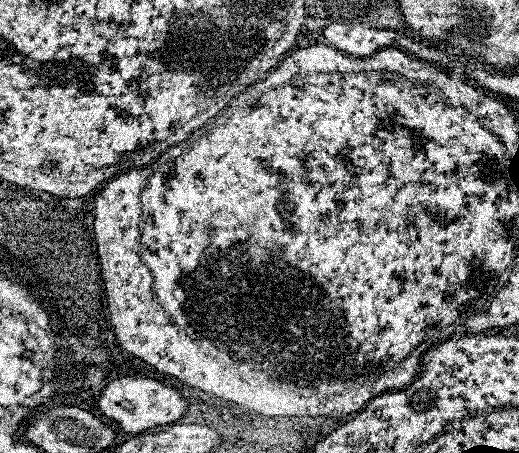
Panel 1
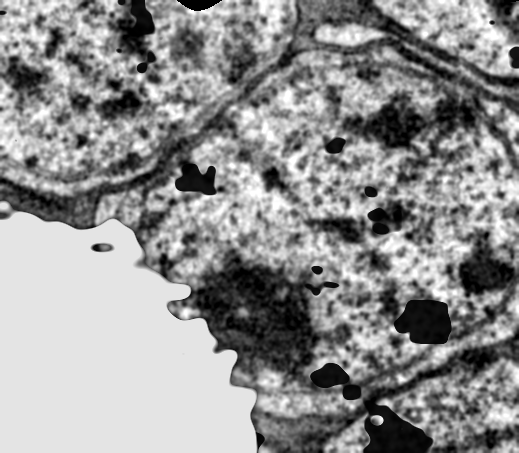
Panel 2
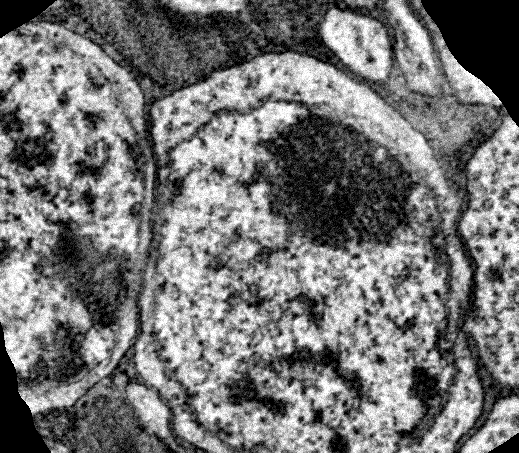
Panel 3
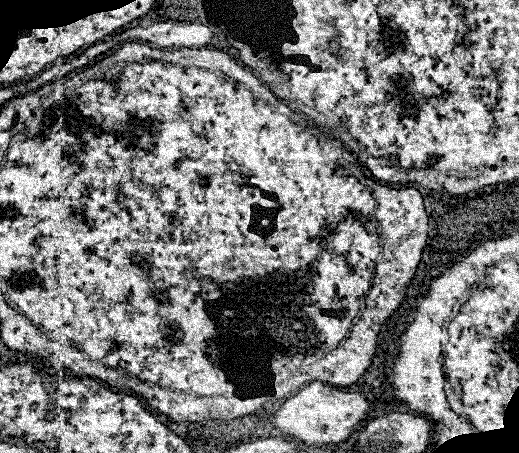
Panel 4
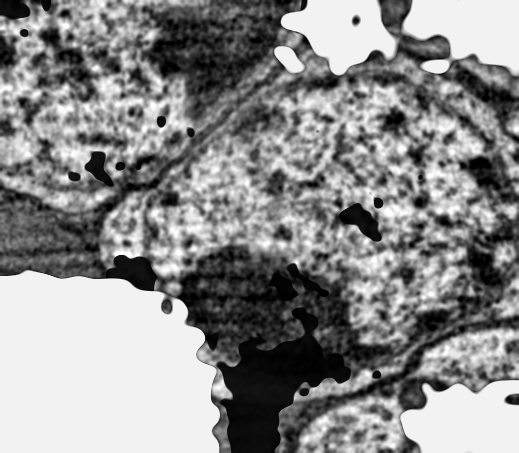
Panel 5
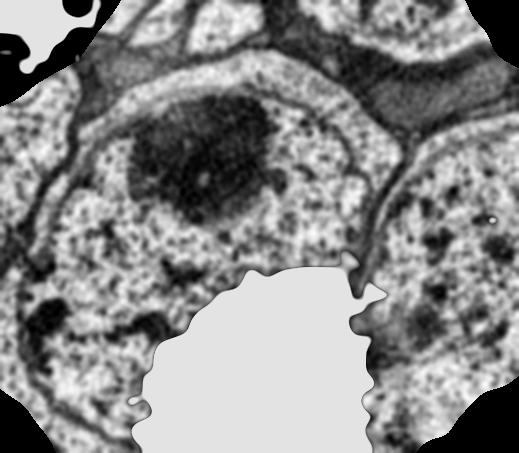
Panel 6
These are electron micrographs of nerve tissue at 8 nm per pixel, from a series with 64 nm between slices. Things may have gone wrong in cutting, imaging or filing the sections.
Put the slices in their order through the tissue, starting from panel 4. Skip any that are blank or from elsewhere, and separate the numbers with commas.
4, 2, 6, 3, 1, 5

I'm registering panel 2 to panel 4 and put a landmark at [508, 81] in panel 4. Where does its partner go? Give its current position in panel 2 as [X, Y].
[10, 81]

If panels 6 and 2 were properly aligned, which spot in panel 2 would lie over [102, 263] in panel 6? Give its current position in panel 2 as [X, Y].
[406, 289]

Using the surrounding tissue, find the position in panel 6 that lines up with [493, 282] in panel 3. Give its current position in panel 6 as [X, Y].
[21, 193]

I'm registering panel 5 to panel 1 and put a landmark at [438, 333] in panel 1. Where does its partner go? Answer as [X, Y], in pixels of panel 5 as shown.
[446, 328]

